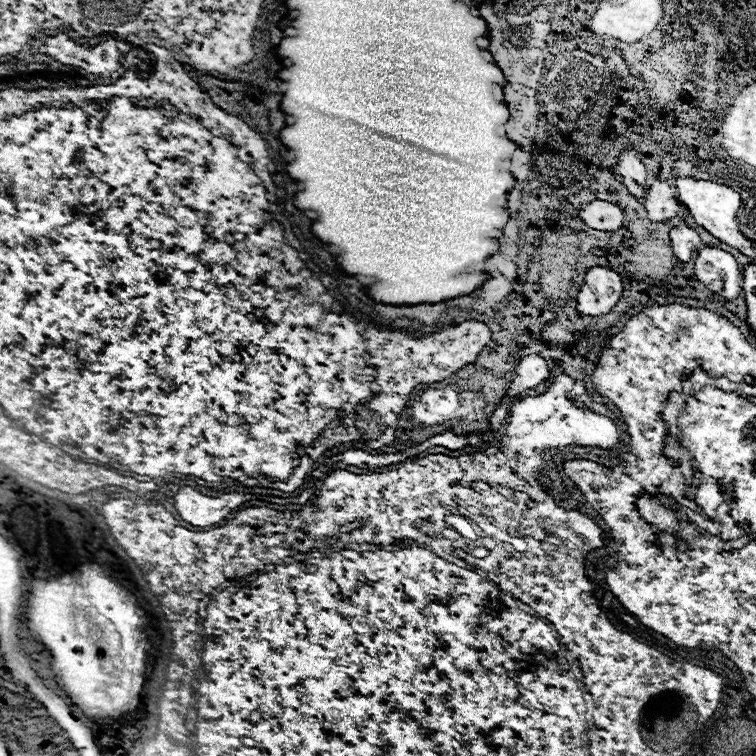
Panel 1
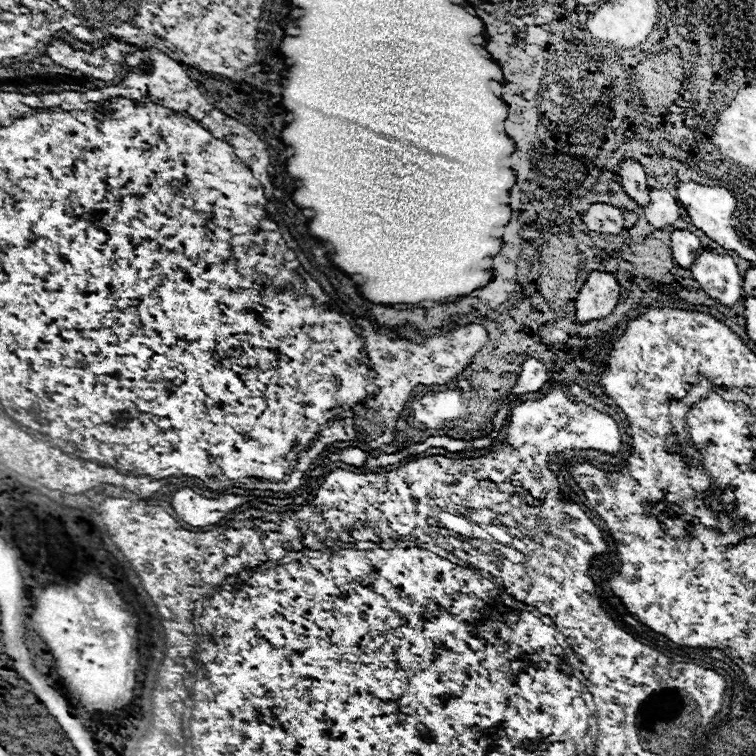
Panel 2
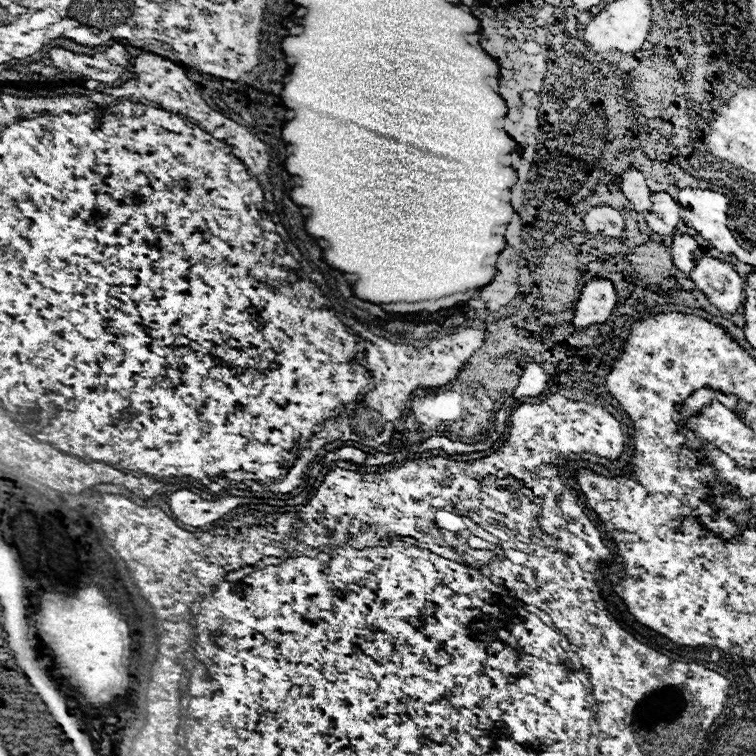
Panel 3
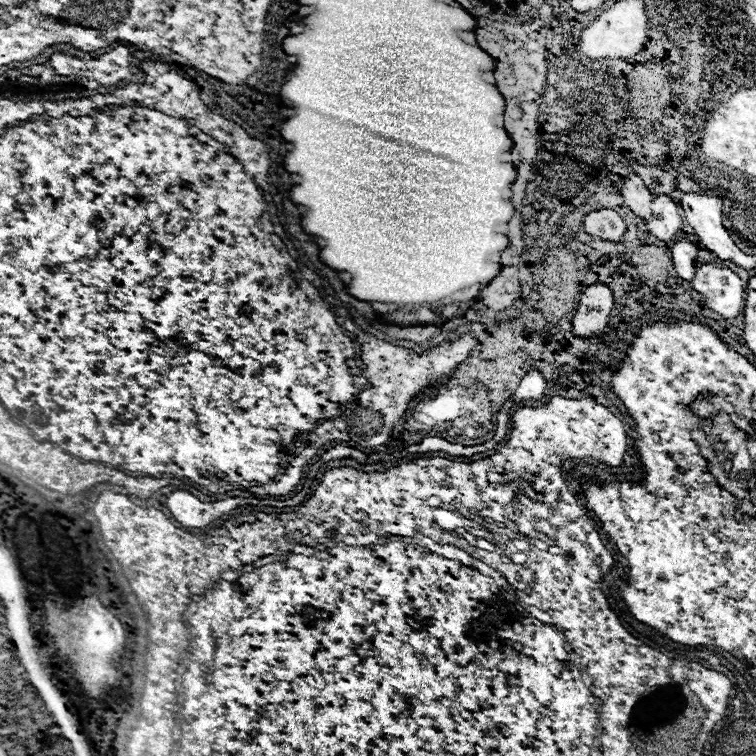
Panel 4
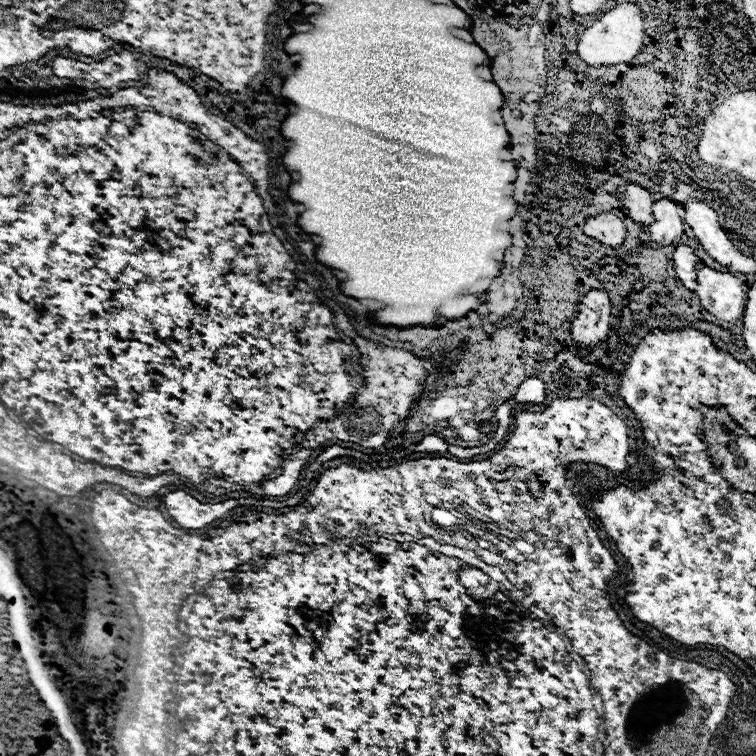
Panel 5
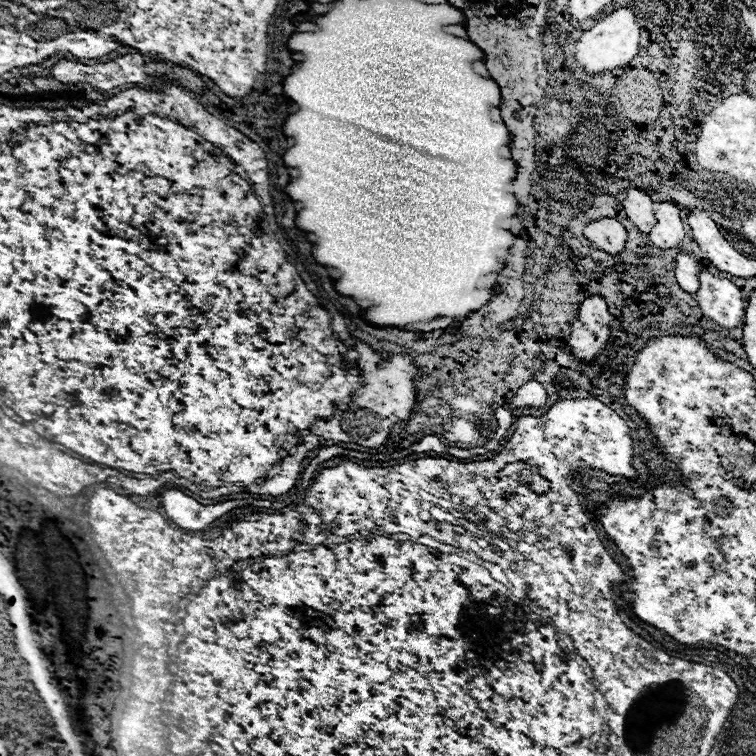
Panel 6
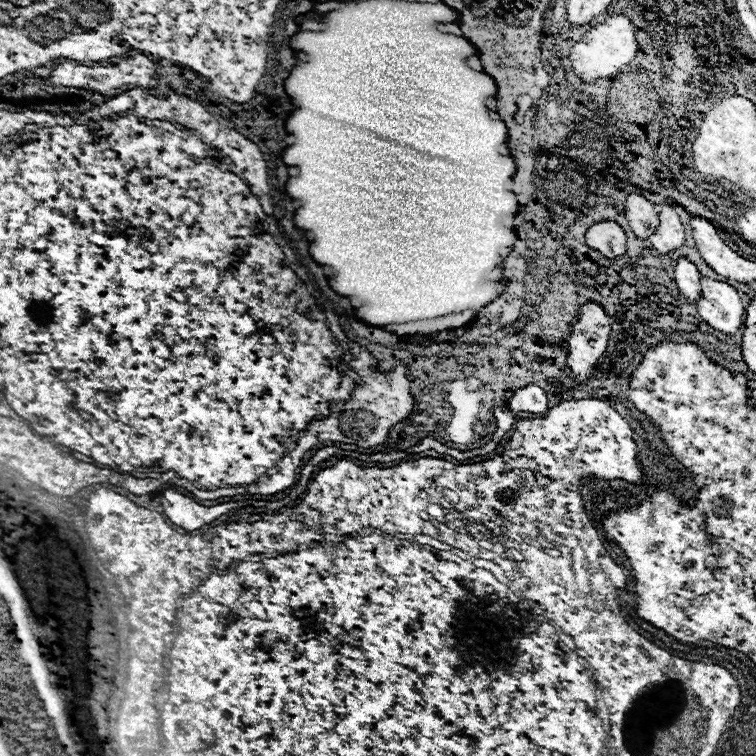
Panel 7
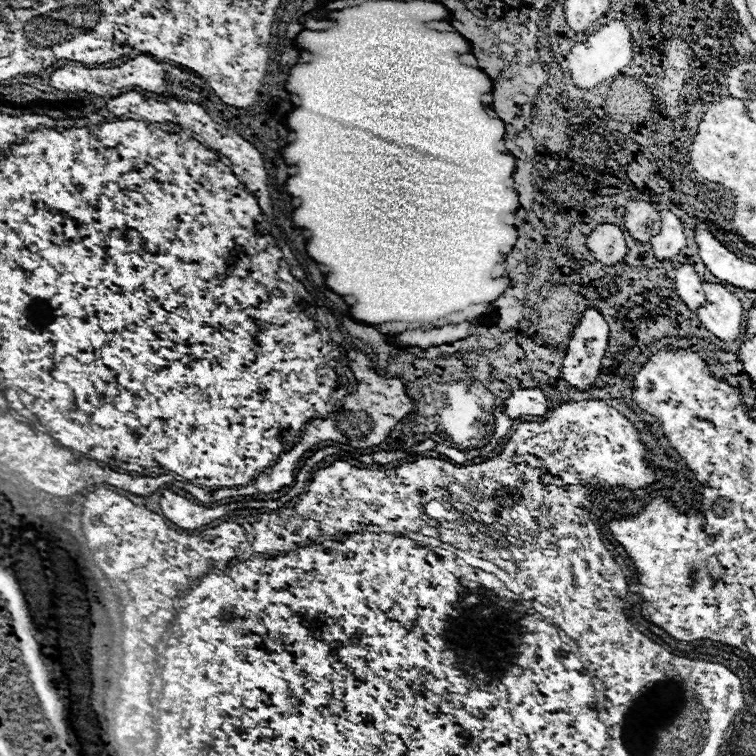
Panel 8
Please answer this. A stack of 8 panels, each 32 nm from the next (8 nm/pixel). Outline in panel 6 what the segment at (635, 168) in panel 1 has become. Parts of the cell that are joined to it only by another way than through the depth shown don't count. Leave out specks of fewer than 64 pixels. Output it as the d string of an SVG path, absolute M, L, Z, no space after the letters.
M628 188L626 192L626 200L622 202L626 216L632 220L632 224L642 232L648 234L650 228L656 224L654 218L654 202L650 200L650 196L640 190L640 188Z

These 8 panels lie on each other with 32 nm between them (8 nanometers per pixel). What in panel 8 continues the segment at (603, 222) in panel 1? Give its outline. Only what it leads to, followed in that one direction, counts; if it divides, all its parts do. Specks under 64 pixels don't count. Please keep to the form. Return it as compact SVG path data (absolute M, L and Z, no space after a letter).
M616 224L596 226L590 232L590 236L586 240L586 246L588 246L588 250L592 250L596 254L598 260L602 260L608 266L620 262L626 256L624 232Z

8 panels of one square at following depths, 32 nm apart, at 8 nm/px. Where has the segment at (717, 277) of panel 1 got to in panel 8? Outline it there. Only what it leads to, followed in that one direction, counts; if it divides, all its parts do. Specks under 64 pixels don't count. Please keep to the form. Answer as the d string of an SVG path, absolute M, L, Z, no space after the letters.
M702 282L706 302L698 310L700 322L722 342L730 342L738 336L742 326L742 304L726 284Z

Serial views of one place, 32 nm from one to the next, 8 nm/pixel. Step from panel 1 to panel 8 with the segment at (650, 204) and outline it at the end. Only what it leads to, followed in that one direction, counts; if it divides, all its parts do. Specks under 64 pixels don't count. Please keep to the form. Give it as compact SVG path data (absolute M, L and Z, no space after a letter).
M660 210L660 220L660 232L650 240L650 244L658 260L672 260L686 246L684 226L678 220L678 216L670 210Z

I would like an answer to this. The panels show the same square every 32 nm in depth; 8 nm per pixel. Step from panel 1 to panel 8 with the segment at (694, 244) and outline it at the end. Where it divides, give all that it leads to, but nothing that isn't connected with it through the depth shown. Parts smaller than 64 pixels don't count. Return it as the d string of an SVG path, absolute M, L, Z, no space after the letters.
M680 264L676 268L676 292L692 310L698 310L698 306L704 302L702 280L690 264Z

